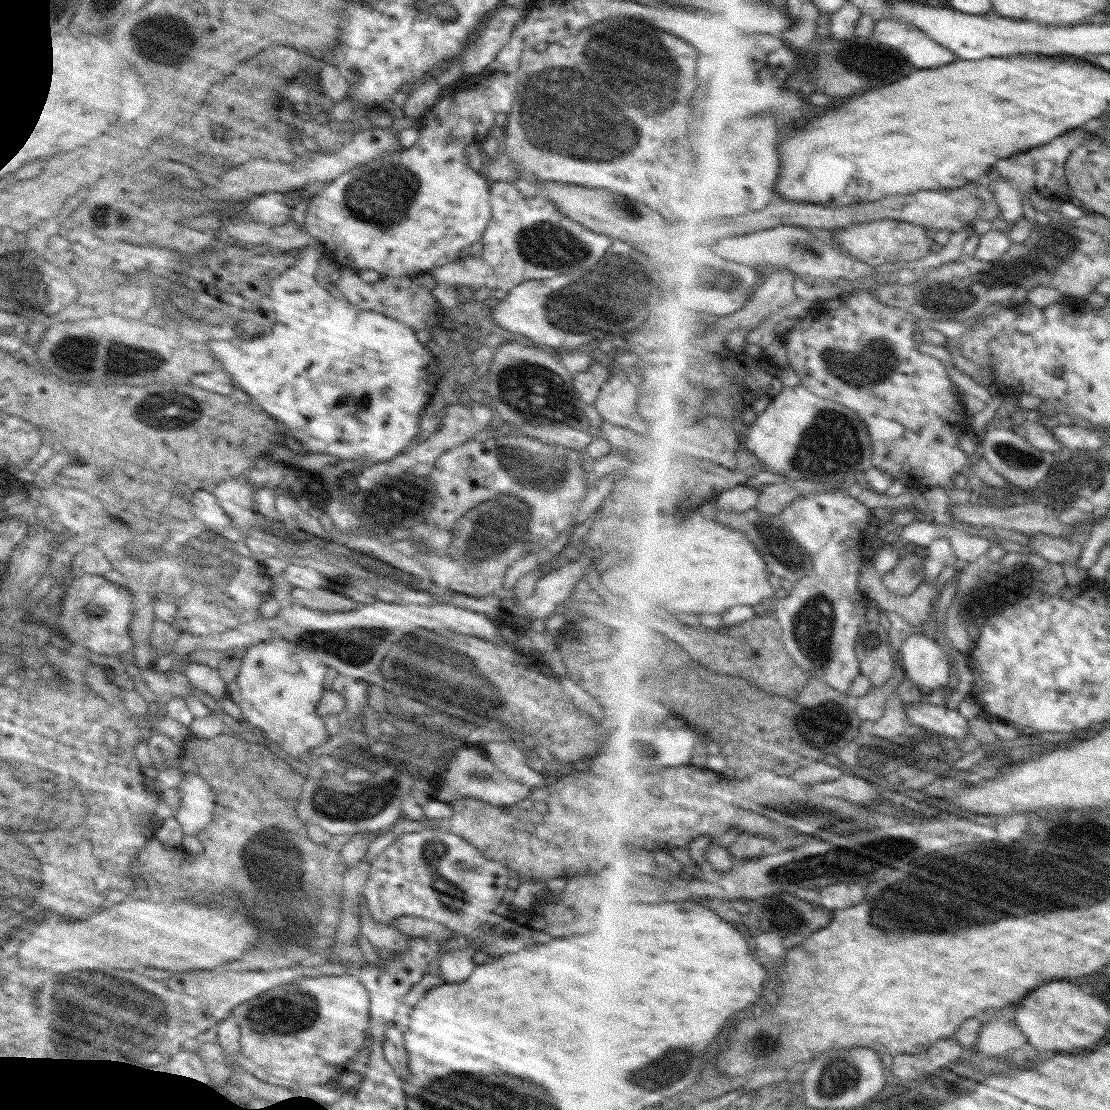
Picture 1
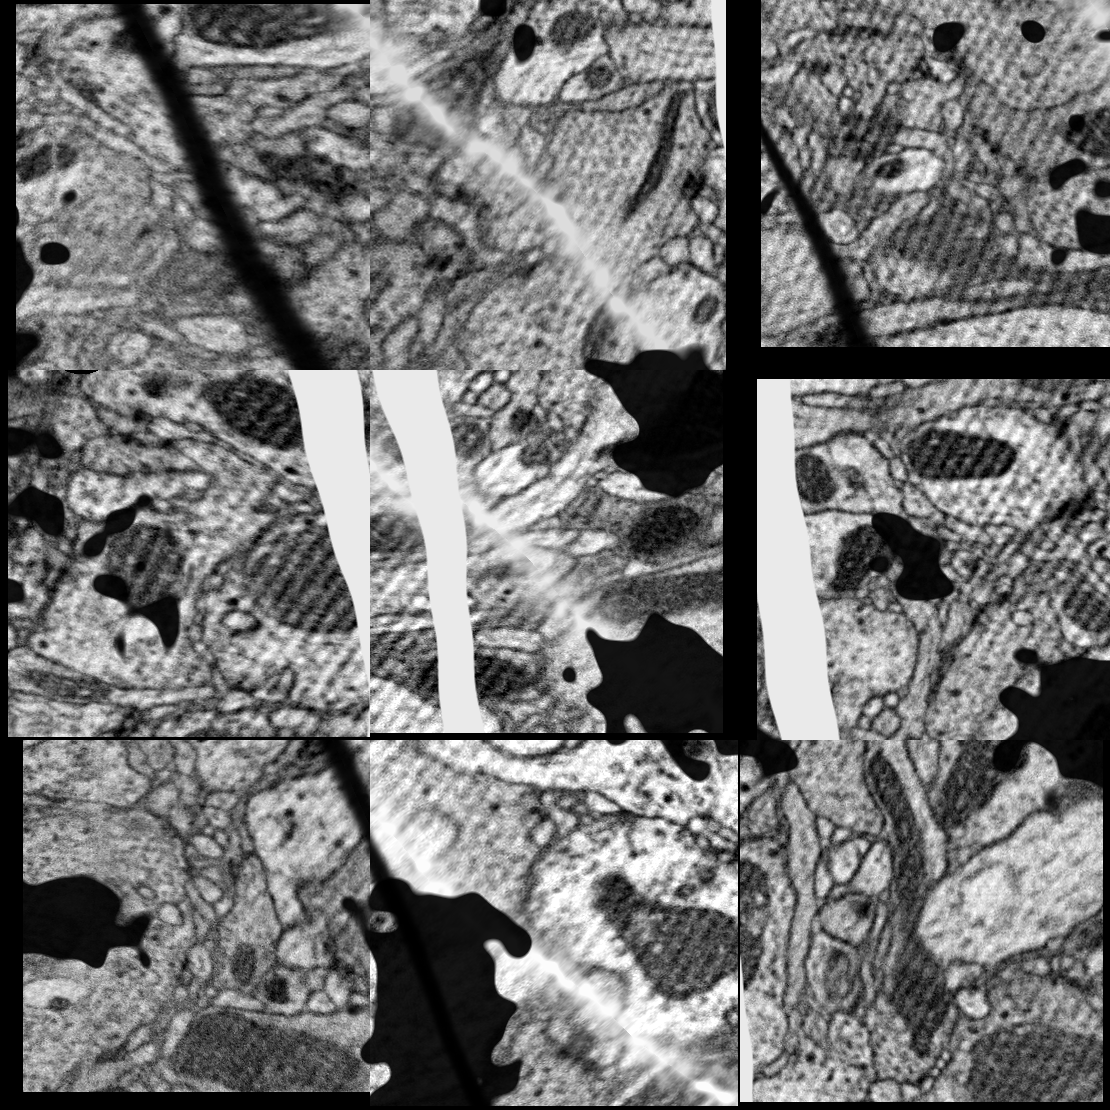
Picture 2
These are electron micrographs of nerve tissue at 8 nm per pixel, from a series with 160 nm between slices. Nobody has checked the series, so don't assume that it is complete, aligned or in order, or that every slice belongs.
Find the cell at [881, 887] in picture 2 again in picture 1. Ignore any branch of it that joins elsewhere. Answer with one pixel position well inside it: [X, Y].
[923, 53]

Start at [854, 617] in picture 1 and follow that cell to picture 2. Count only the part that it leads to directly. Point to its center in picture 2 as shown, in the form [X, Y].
[865, 654]

